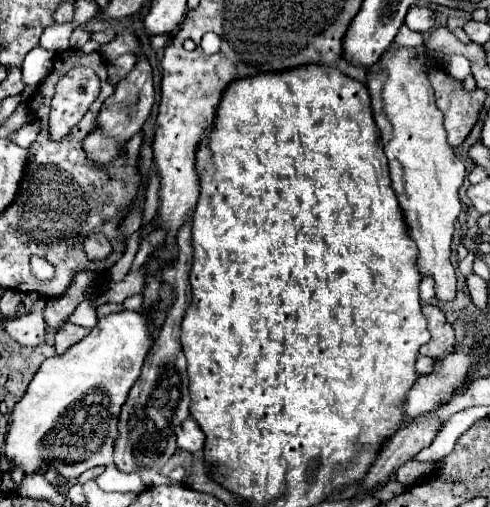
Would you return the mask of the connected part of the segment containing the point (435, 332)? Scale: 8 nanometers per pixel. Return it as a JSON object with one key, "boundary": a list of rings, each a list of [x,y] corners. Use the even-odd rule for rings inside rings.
{"boundary":[[[422,306],[422,314],[428,320],[428,330],[432,334],[430,342],[420,348],[420,354],[430,358],[444,358],[454,350],[454,328],[446,320],[440,308],[436,306]]]}

